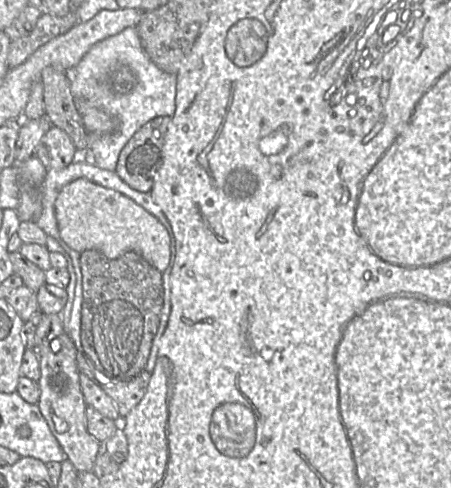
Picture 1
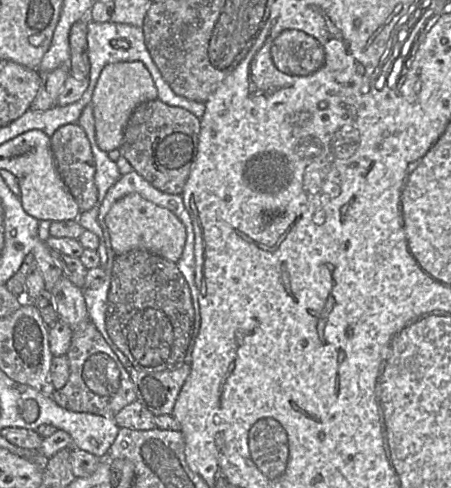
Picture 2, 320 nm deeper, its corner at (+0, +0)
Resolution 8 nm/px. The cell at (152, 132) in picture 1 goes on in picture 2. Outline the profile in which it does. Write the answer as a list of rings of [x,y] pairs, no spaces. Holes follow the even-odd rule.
[[[159,99],[147,101],[133,111],[124,130],[119,151],[134,171],[153,187],[167,194],[182,194],[196,159],[200,127],[200,119],[184,108],[167,105]]]

